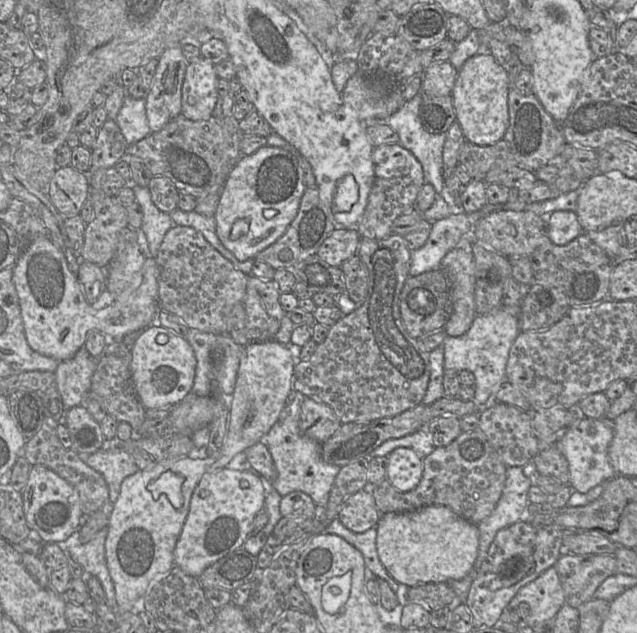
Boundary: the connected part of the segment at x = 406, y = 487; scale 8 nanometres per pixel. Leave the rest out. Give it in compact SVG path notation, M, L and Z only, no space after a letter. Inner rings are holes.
M399 447L388 455L387 479L401 492L413 490L421 480L423 459L410 448Z

